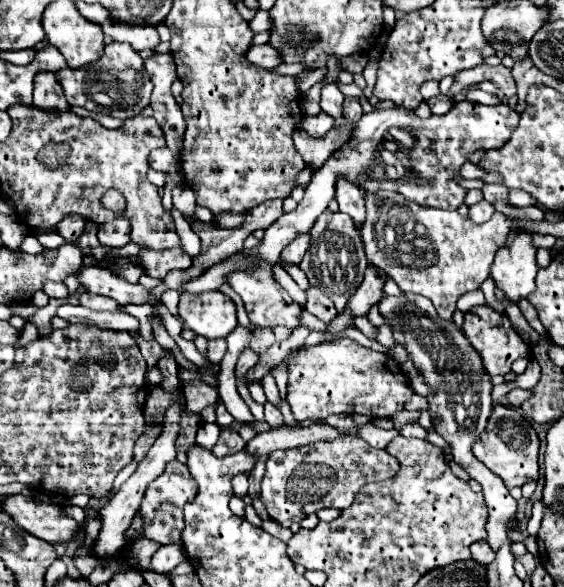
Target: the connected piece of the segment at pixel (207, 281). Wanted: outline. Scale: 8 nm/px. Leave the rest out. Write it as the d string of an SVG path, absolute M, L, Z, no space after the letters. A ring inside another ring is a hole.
M467 100L455 104L453 110L445 116L431 116L427 120L405 108L373 110L371 114L363 114L363 118L355 124L351 140L325 160L325 164L313 174L309 186L305 188L305 196L297 204L297 208L273 222L265 230L265 238L255 250L241 250L233 254L229 260L205 270L199 278L187 282L181 292L201 294L209 290L219 290L219 286L225 284L225 272L233 272L233 268L251 268L249 258L261 258L269 264L277 264L283 248L291 244L299 234L309 232L317 216L327 210L329 202L335 198L337 178L349 180L367 194L377 194L377 190L393 190L403 194L407 200L425 204L427 208L457 210L463 204L465 190L455 184L453 174L459 172L463 162L467 162L467 154L475 150L501 148L501 144L509 140L517 124L519 112L511 110L507 104L483 106L471 104ZM387 168L395 168L399 174L407 172L407 176L419 176L419 180L389 180L385 174Z

